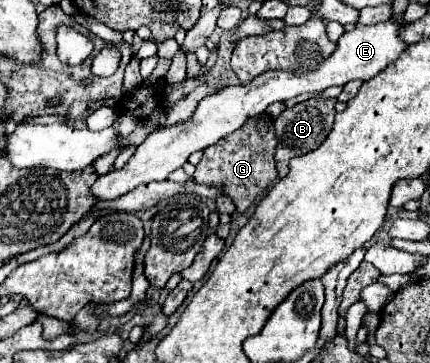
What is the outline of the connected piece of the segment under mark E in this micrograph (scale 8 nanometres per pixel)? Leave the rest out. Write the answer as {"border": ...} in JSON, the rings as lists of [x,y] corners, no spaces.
{"border":[[[401,18],[397,22],[389,20],[389,22],[381,22],[381,24],[373,24],[373,26],[357,24],[353,32],[345,32],[339,38],[337,50],[327,58],[327,62],[323,62],[313,72],[265,72],[245,86],[227,86],[213,96],[203,98],[197,104],[197,108],[189,120],[167,126],[167,128],[163,128],[163,126],[155,128],[147,136],[147,140],[141,146],[137,146],[135,154],[121,170],[111,170],[105,176],[99,176],[99,182],[95,182],[95,190],[91,194],[95,194],[101,200],[115,200],[115,198],[127,194],[129,190],[133,190],[135,186],[167,180],[167,176],[173,170],[181,168],[193,152],[205,150],[207,146],[221,140],[223,136],[239,130],[247,118],[263,114],[265,108],[277,100],[291,100],[301,94],[323,92],[331,86],[343,86],[355,78],[359,78],[359,80],[373,78],[387,64],[391,64],[401,54],[401,50],[407,46],[397,36],[399,26],[401,26]]]}

